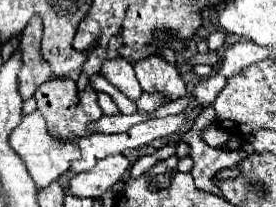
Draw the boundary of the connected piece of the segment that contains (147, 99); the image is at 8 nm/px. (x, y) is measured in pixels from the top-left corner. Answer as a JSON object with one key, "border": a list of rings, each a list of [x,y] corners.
{"border":[[[142,92],[142,96],[138,98],[138,100],[134,100],[134,104],[136,104],[136,108],[138,108],[138,112],[140,114],[150,114],[150,112],[156,112],[160,106],[164,106],[168,100],[166,100],[166,96],[162,94],[162,92],[152,92],[152,94],[148,94],[148,92]]]}

